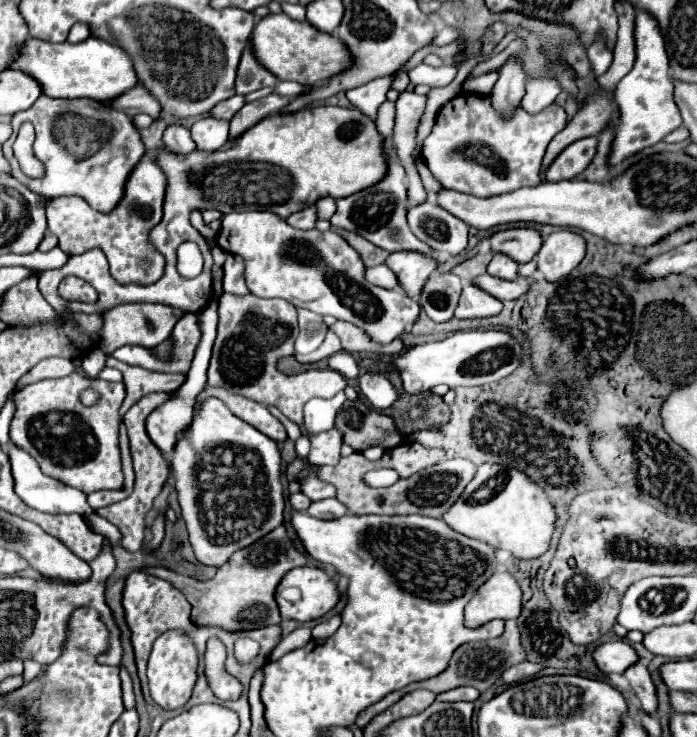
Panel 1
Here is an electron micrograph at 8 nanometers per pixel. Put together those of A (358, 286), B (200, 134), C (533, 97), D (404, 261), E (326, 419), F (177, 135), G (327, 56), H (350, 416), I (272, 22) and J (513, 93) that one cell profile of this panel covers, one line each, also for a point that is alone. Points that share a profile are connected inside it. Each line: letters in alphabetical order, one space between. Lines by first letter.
A
B
C
D
E
F
G I
H
J

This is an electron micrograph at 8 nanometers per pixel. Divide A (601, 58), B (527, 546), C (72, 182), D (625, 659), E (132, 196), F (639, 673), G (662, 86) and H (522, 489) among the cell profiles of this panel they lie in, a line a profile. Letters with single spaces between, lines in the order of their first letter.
A
B H
C
D
E
F
G

